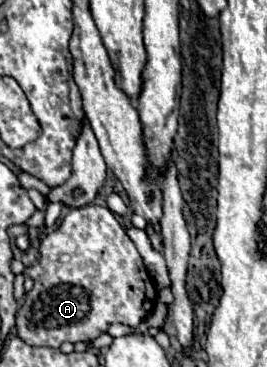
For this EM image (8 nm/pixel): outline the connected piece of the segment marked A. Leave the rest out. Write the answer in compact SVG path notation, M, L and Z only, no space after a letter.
M99 205L71 209L61 225L41 239L39 261L27 267L25 275L35 281L35 287L25 295L17 311L17 335L27 345L35 347L59 347L65 341L89 341L105 333L111 323L123 323L135 329L153 311L157 299L157 287L151 281L135 243L127 237L111 209Z

